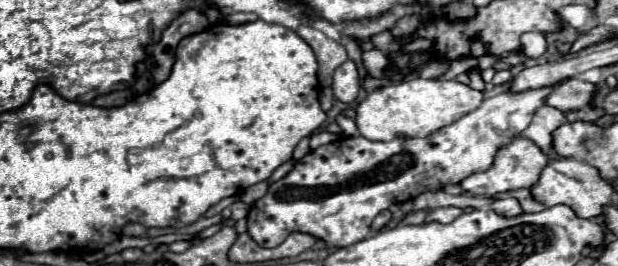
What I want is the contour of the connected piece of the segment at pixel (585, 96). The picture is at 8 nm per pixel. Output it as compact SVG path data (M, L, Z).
M577 77L565 79L557 85L557 89L547 97L547 105L559 111L579 111L591 103L595 97L595 85L581 81Z

